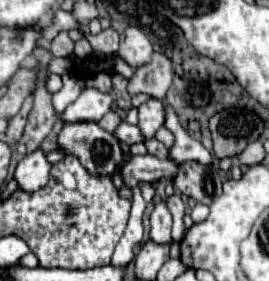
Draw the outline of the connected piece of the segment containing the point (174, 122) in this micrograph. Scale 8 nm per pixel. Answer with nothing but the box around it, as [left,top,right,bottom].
[165,105,211,165]

